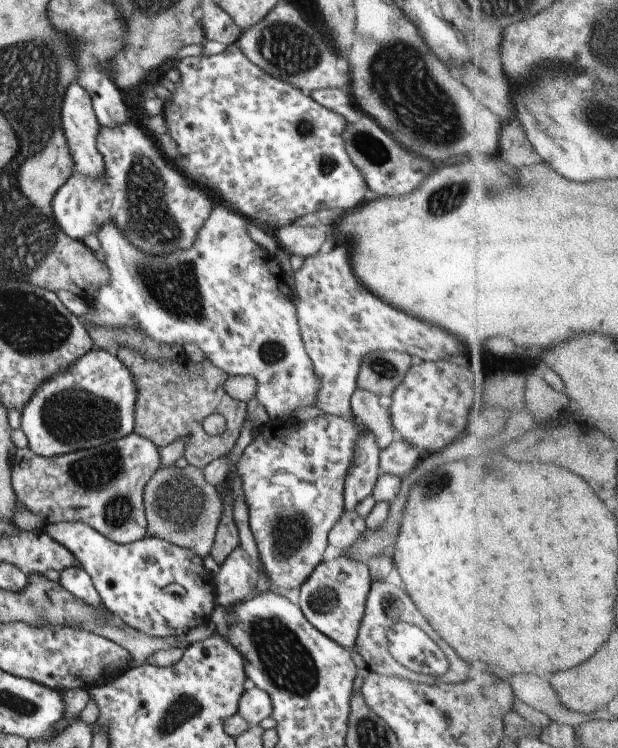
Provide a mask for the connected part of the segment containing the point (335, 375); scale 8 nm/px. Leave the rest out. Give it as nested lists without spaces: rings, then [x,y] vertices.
[[[339,240],[327,252],[303,259],[301,266],[293,272],[293,292],[302,345],[320,382],[313,406],[325,414],[338,414],[347,419],[352,416],[349,396],[356,387],[360,360],[368,352],[395,351],[417,356],[421,361],[451,361],[451,356],[465,352],[465,348],[459,348],[456,336],[395,307],[389,307],[368,291],[352,270],[347,244]]]

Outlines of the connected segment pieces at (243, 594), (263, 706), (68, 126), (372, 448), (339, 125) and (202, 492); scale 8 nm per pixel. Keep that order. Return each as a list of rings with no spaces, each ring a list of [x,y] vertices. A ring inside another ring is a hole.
[[[231,551],[211,578],[216,605],[227,607],[256,594],[260,574],[245,563],[241,554]]]
[[[256,686],[245,688],[238,702],[236,713],[249,725],[257,725],[271,716],[272,704],[266,692]]]
[[[75,81],[70,82],[64,90],[60,104],[60,125],[74,164],[74,172],[88,177],[100,177],[103,172],[103,161],[96,147],[100,126],[93,112],[90,96]]]
[[[359,429],[354,442],[354,459],[350,460],[350,467],[344,476],[343,498],[344,508],[355,511],[369,493],[377,480],[378,452],[380,448],[375,437],[367,429]]]
[[[235,43],[226,45],[226,49],[213,56],[198,55],[194,57],[185,57],[175,62],[175,68],[179,71],[179,81],[175,83],[175,92],[172,93],[173,99],[170,103],[165,101],[165,118],[169,122],[168,135],[176,142],[176,156],[171,159],[173,166],[189,178],[191,182],[205,184],[209,189],[217,192],[217,201],[226,206],[233,206],[241,216],[257,220],[261,224],[269,224],[276,228],[289,225],[299,216],[315,212],[315,210],[327,210],[339,208],[339,210],[353,210],[355,206],[363,204],[370,195],[365,184],[361,171],[350,161],[342,134],[348,122],[343,116],[334,110],[322,107],[317,104],[310,95],[303,94],[292,84],[266,75],[260,68],[257,68],[247,57],[242,54]]]
[[[193,465],[157,467],[142,488],[147,534],[188,548],[202,559],[214,541],[224,504],[218,490],[203,479],[202,469]]]

